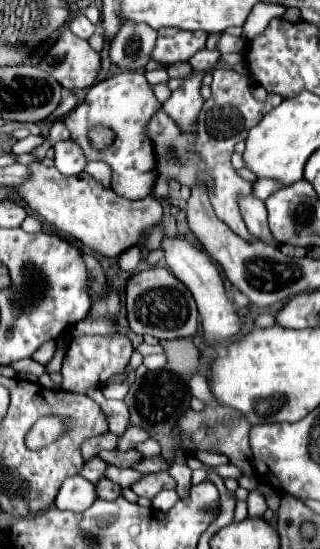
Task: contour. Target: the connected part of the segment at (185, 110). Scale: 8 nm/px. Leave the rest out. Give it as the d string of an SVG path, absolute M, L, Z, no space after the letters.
M190 72L186 84L180 90L174 90L172 96L164 102L162 110L176 122L182 132L196 132L198 114L204 104L200 96L200 80L204 72Z

